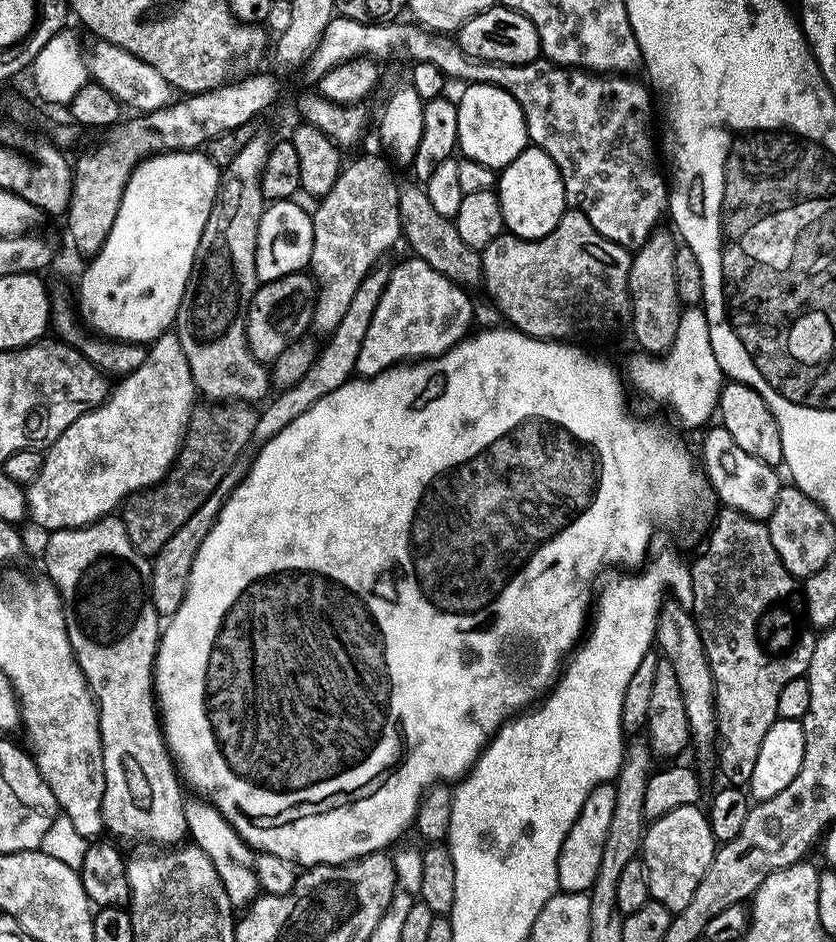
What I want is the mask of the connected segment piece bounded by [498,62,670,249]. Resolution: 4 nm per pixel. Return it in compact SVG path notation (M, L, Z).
M550 62L498 64L498 84L516 99L524 111L529 141L544 151L554 166L558 166L567 207L586 214L586 218L590 218L590 226L594 226L598 234L627 249L644 244L652 235L660 215L665 215L670 191L665 173L663 176L656 165L656 148L648 129L650 121L640 118L644 114L654 114L654 104L648 101L649 89L630 80L597 78L584 70L572 70L570 78L566 78L566 70L560 66L550 70Z

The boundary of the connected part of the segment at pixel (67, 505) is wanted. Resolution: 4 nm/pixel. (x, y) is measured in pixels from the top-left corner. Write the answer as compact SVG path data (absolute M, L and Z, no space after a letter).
M175 331L163 332L151 341L142 366L121 380L124 381L111 389L108 399L99 408L75 420L53 444L48 445L44 465L27 485L27 519L32 519L40 528L48 528L49 533L61 532L63 528L83 528L85 524L109 515L116 503L117 507L133 492L160 483L176 460L188 414L198 393L190 374L190 362L186 362L186 354L182 354L182 342L178 342Z

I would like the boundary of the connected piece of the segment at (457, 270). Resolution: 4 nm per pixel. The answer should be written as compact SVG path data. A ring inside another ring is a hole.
M404 188L400 193L400 231L403 239L413 248L415 255L425 260L431 268L441 272L447 280L455 284L469 286L479 285L482 280L480 271L481 253L477 249L466 246L462 238L458 238L458 230L451 219L444 217L430 202L427 191L420 188Z

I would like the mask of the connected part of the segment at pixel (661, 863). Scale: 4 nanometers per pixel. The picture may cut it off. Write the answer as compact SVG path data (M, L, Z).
M696 804L678 806L678 810L670 810L661 820L655 821L645 831L642 841L649 897L674 914L686 910L686 906L690 906L690 898L694 898L694 890L698 890L698 882L702 882L706 870L712 865L717 847L718 841L712 835L705 809Z

